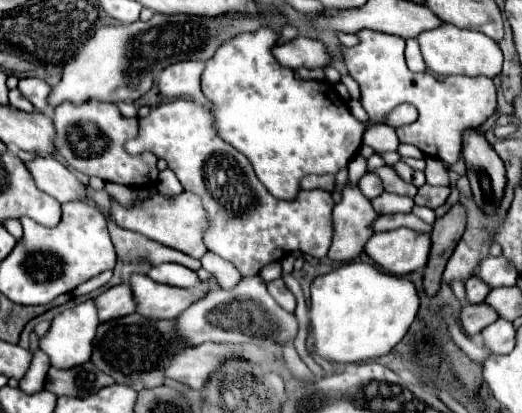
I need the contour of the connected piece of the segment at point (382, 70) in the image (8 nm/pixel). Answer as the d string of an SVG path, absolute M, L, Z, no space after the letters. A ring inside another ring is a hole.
M359 30L357 46L341 46L343 62L361 88L361 104L373 122L381 122L387 112L399 104L413 104L419 118L413 124L397 128L397 136L405 144L417 146L425 156L437 158L445 164L457 162L461 154L461 138L467 130L481 126L497 110L497 88L487 76L447 76L439 82L435 76L423 72L415 74L405 64L405 40L393 34L375 30Z

